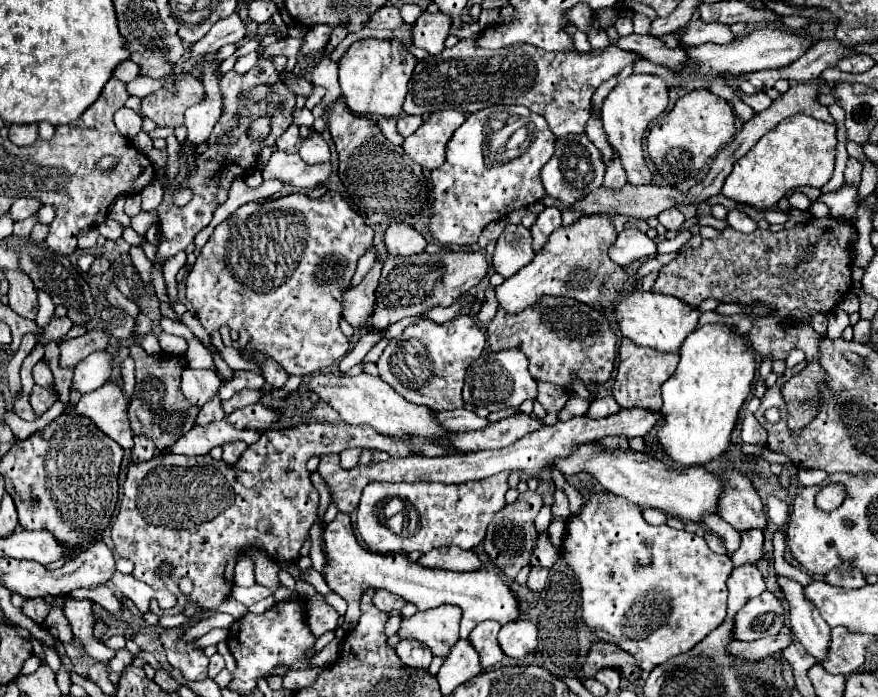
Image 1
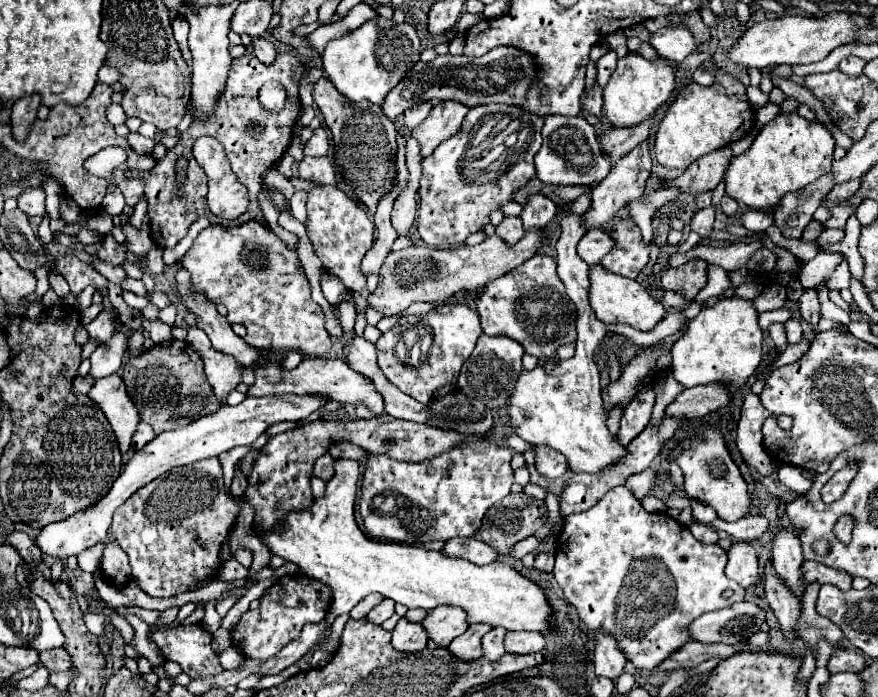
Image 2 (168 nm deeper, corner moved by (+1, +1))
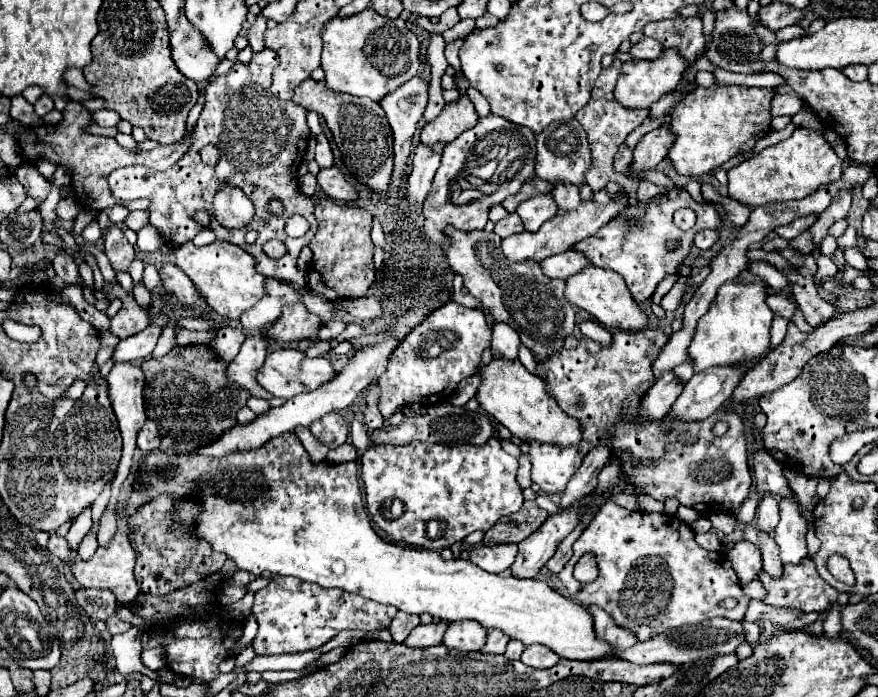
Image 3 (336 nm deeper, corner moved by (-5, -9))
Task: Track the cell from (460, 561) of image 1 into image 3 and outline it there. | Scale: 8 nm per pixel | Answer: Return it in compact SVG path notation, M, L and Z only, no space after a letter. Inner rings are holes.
M474 546L470 552L470 560L486 572L500 574L508 570L516 558L516 546Z

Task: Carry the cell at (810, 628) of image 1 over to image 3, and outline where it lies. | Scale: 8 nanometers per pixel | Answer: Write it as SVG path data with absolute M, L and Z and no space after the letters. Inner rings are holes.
M796 496L780 498L780 522L774 530L774 540L780 546L784 564L796 564L808 556L806 550L806 520L800 514Z

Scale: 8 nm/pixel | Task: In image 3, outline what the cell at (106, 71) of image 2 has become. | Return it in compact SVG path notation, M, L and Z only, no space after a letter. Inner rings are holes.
M68 68L68 70L64 72L64 80L66 80L68 84L86 92L92 89L92 86L86 84L82 70L78 68Z

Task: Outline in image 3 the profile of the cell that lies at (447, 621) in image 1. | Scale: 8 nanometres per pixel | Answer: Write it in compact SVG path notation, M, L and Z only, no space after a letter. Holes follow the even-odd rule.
M474 620L452 622L444 634L444 644L456 650L482 650L486 642L486 628Z

